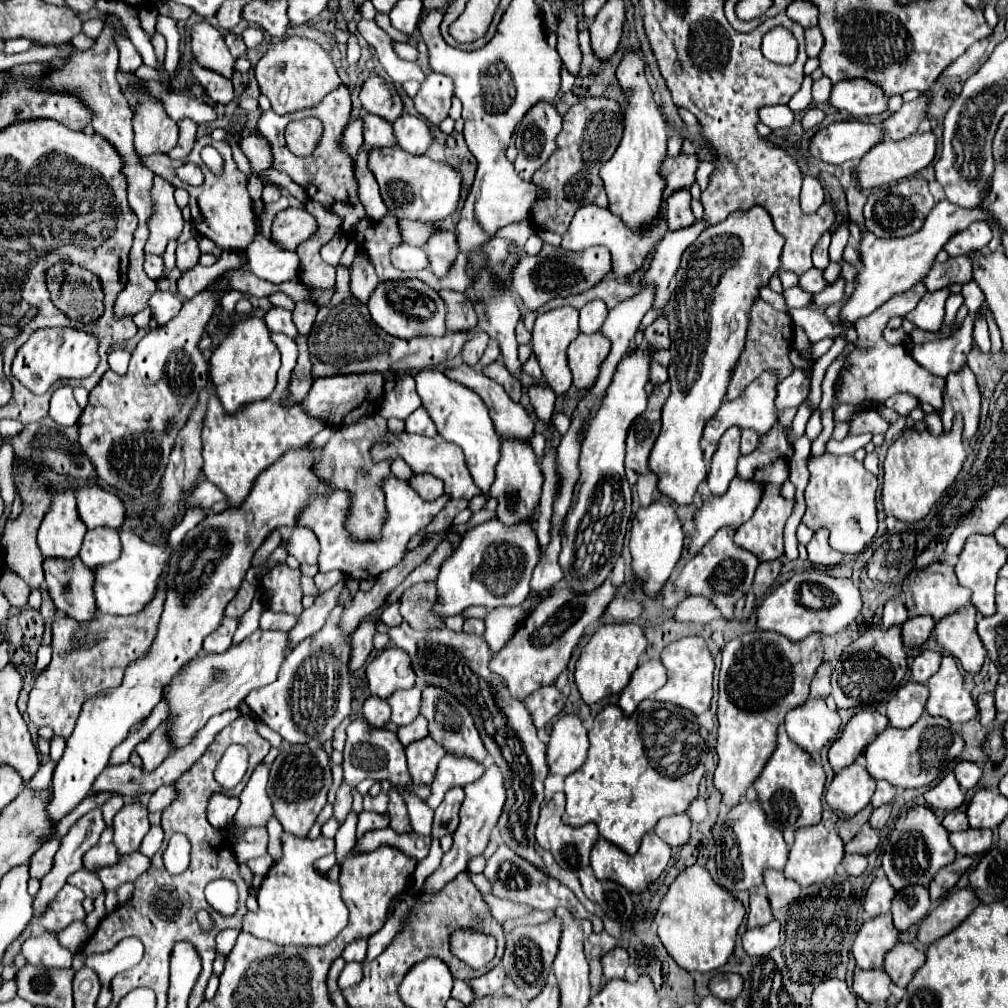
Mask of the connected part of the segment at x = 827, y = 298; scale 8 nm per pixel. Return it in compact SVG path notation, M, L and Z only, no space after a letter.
M839 277L832 285L827 286L824 291L814 294L814 305L818 307L823 304L835 303L844 299L846 296L844 286L844 279Z

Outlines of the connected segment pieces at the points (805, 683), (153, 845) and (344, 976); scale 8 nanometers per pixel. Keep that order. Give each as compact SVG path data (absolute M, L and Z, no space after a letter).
M752 631L742 637L732 639L722 649L722 669L720 669L720 699L718 699L718 767L714 771L714 787L720 791L722 801L728 809L736 807L744 797L746 789L754 785L756 777L764 769L776 747L776 729L784 723L784 715L806 703L810 695L810 683L816 669L822 663L820 635L810 635L802 643L792 643L784 635L770 631Z
M152 827L140 845L140 853L152 857L162 845L162 827Z
M346 963L344 971L340 973L338 985L340 985L340 989L348 989L348 987L360 983L360 977L362 977L362 963Z

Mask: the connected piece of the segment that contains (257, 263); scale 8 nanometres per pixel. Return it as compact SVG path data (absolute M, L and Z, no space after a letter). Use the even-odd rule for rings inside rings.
M261 233L246 250L250 270L259 278L280 285L298 273L298 257L294 251L276 249Z

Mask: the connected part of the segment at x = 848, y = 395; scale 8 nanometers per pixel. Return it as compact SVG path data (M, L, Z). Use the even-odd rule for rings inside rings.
M916 283L916 287L908 289L906 293L894 295L888 299L884 305L880 305L872 315L866 315L864 319L854 323L854 329L858 331L858 341L856 341L856 351L848 357L848 365L840 371L842 375L842 389L840 389L840 403L852 403L852 405L864 405L864 403L880 403L896 393L908 393L914 395L922 403L930 403L934 409L940 409L944 405L944 379L924 371L912 355L908 355L908 349L904 345L890 345L882 339L882 331L888 323L888 319L896 316L905 316L912 311L918 301L924 297L928 289L924 283Z

